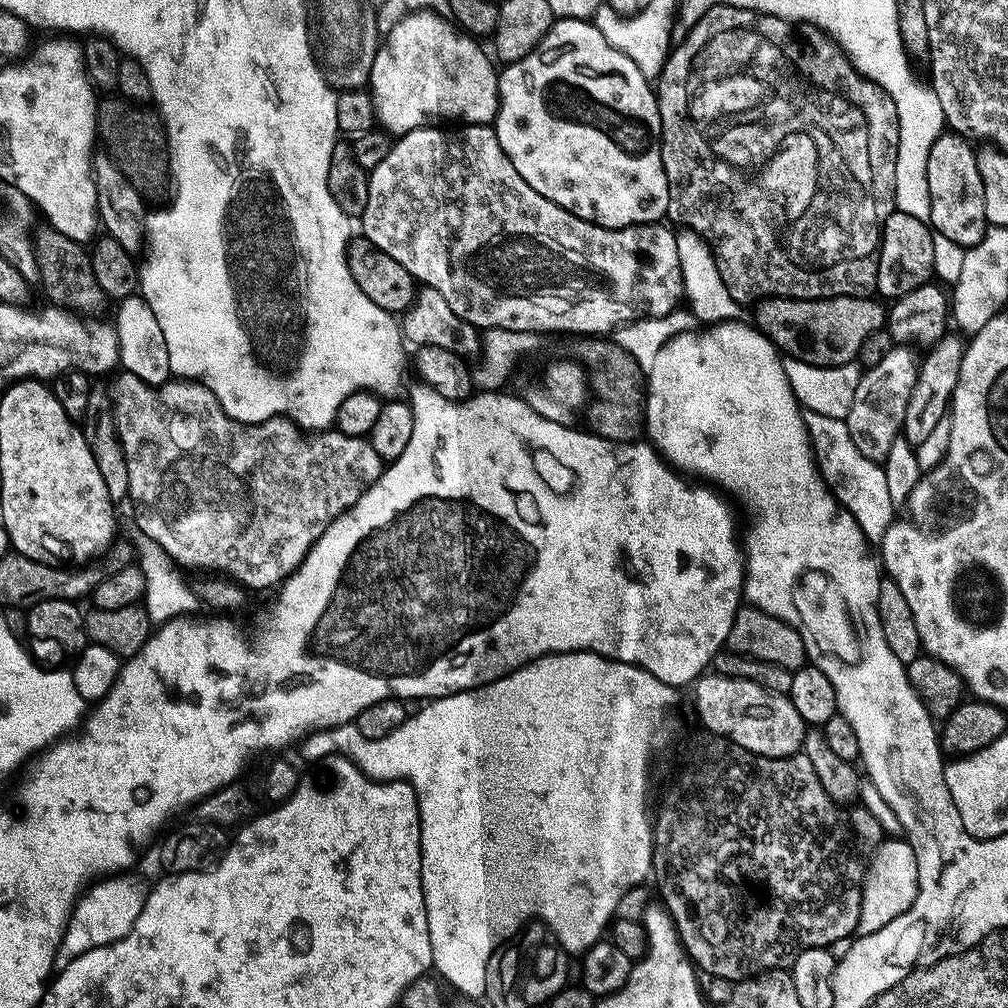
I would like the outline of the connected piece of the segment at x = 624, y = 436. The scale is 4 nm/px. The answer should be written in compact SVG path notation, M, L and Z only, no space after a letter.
M580 338L576 344L575 359L579 361L586 373L586 384L596 395L596 400L589 399L588 424L597 436L603 436L606 440L614 440L617 444L631 444L639 441L646 432L646 421L644 419L644 405L646 403L646 372L639 362L617 344L612 338Z

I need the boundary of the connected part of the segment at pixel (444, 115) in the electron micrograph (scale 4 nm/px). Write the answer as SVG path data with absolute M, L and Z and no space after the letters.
M429 10L409 12L391 27L386 32L386 47L376 49L374 66L368 79L370 95L376 107L376 118L383 131L403 134L433 122L491 125L495 121L496 112L500 109L498 72L497 69L492 69L493 61L490 56L488 61L487 54L476 45L479 43L473 37L457 27L451 19Z

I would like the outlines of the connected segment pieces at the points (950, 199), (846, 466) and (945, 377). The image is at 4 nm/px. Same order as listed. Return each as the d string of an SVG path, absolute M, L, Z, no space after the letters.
M942 134L934 142L928 159L928 185L930 186L930 224L941 237L945 236L947 243L963 249L972 248L984 237L989 227L986 218L986 198L982 186L982 174L978 174L976 152L967 144L969 141L960 134Z
M808 412L806 423L808 435L812 438L812 451L820 465L820 475L836 493L844 509L854 514L854 522L858 522L864 537L869 542L883 540L886 530L894 522L897 515L895 512L898 512L897 505L890 498L883 467L877 461L866 458L866 454L854 446L854 438L850 438L850 430L845 421Z
M944 335L936 344L927 349L928 357L921 359L916 373L916 384L912 387L910 402L906 402L906 418L902 435L913 446L921 446L936 432L940 423L945 423L952 403L952 391L956 388L958 374L962 366L962 358L966 347L965 341L959 335Z

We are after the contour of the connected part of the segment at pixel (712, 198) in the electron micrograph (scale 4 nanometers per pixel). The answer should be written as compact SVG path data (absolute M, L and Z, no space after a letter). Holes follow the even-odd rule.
M717 2L717 4L715 4L715 5L714 5L714 6L713 6L713 8L711 8L711 9L710 9L710 10L706 10L706 14L702 14L702 18L701 18L701 19L700 19L700 20L699 20L699 21L698 21L698 23L696 23L696 24L695 24L695 26L694 26L694 27L693 27L693 28L689 28L689 29L687 29L687 32L686 32L686 35L688 35L688 40L689 40L689 41L688 41L688 40L684 40L684 41L682 41L682 42L681 42L681 44L680 44L680 41L679 41L679 43L677 43L677 44L676 44L676 45L675 45L675 47L673 47L673 48L672 48L672 49L671 49L671 51L669 51L669 54L668 54L668 60L667 60L667 62L666 62L666 63L665 63L665 64L664 64L664 70L663 70L663 72L661 72L661 73L660 73L660 79L659 79L659 80L657 80L657 81L655 81L655 84L654 84L654 91L655 91L655 93L656 93L656 105L657 105L657 106L658 106L658 110L659 110L659 111L660 111L660 134L659 134L659 137L660 137L660 153L661 153L661 154L662 154L662 166L663 166L663 167L664 167L664 169L665 169L665 170L666 170L666 182L667 182L667 183L668 183L668 197L669 197L669 199L670 199L670 200L671 200L671 201L672 201L672 202L673 202L673 203L674 203L674 212L677 212L677 214L678 214L678 215L680 215L680 216L681 216L681 218L682 218L682 219L684 219L684 220L685 220L685 222L686 222L686 223L688 223L688 224L685 224L685 225L687 225L687 227L688 227L688 228L689 228L689 229L691 229L691 231L694 231L694 232L697 232L697 234L699 234L699 236L700 236L700 237L701 237L701 238L703 238L703 240L704 240L704 241L706 241L706 243L708 243L708 244L709 244L709 246L711 246L711 248L712 248L712 253L713 253L713 254L714 254L714 258L715 258L715 259L716 259L716 265L717 265L717 266L718 266L718 270L719 270L719 271L720 271L720 273L721 273L721 274L722 274L722 282L726 282L726 290L730 290L730 294L731 294L731 295L732 295L732 296L733 296L733 297L734 297L734 299L735 299L735 300L739 300L739 301L741 301L741 302L747 302L747 300L749 300L749 302L755 302L755 301L758 301L758 300L763 300L763 299L764 299L764 297L766 297L766 296L798 296L798 297L800 297L800 299L802 299L802 300L820 300L820 299L822 299L822 298L828 298L828 297L829 297L829 296L867 296L867 297L871 297L871 296L872 296L872 295L873 295L873 293L875 293L875 292L876 292L876 274L877 274L877 270L875 270L875 268L874 268L874 266L872 266L872 264L870 264L870 262L864 262L864 258L880 258L880 234L881 234L881 232L883 232L883 231L884 231L884 223L885 223L885 222L886 222L886 217L885 217L885 216L880 216L880 204L878 204L878 198L880 198L880 200L888 200L888 196L890 196L890 192L896 192L896 159L897 159L897 158L898 158L898 152L894 152L894 146L890 146L890 144L888 144L888 146L886 146L886 144L878 144L878 146L872 146L872 144L874 144L874 142L872 142L872 130L870 130L870 128L872 128L872 126L874 126L874 130L878 130L878 132L880 132L880 130L882 130L882 136L878 136L878 132L876 132L876 136L874 136L874 140L892 140L892 142L894 142L894 138L898 138L898 130L899 130L899 129L900 129L900 127L899 127L899 126L898 126L898 114L897 114L897 110L896 110L896 107L895 107L895 106L893 106L893 102L892 102L892 99L891 99L891 98L890 98L890 96L889 96L889 94L888 94L888 92L886 92L886 91L884 91L884 90L882 90L882 88L881 88L881 87L880 87L880 86L878 86L878 85L877 85L877 84L876 84L876 83L875 83L875 82L873 82L873 80L868 80L868 79L867 79L867 78L866 78L866 77L865 77L865 76L864 76L864 75L862 75L862 74L861 74L861 72L860 72L860 71L858 71L858 69L856 69L856 68L855 68L855 67L854 67L854 66L853 66L853 64L852 64L852 62L851 62L851 60L849 60L849 58L848 58L848 56L847 56L847 54L845 54L845 52L843 52L843 51L842 51L842 50L841 50L841 49L840 49L840 45L839 45L839 44L837 44L837 43L836 43L836 41L835 41L835 40L833 40L833 39L832 39L832 37L831 37L831 36L829 36L829 35L828 35L828 33L827 33L827 32L824 32L824 31L822 31L822 30L821 30L821 29L820 29L820 28L817 28L817 27L816 27L816 25L815 25L815 24L805 24L805 23L803 23L803 22L800 22L800 23L797 23L797 24L795 24L795 23L792 23L792 22L791 22L791 21L788 21L788 20L783 20L783 19L782 19L782 18L778 18L778 17L777 17L777 16L766 16L766 15L763 15L763 14L758 14L758 13L756 13L756 12L755 12L755 11L754 11L754 10L750 10L750 9L749 9L749 8L739 8L739 7L738 7L738 6L730 6L730 5L729 5L729 4L728 4L728 3L726 3L726 2ZM691 43L692 43L692 44L704 44L704 45L702 45L702 46L701 46L701 48L700 48L700 49L696 49L696 48L692 48L692 44L691 44ZM788 138L790 138L790 140L802 140L802 142L804 142L804 144L800 144L800 142L798 142L798 146L794 146L794 148L806 148L806 146L808 146L808 148L810 148L810 150L806 150L806 154L804 154L804 150L794 150L794 160L784 160L784 154L786 154L786 152L784 152L784 150L786 150L786 148L784 148L784 144L786 144L786 140L788 140ZM808 182L812 182L812 192L810 192L810 194L808 194L808 200L806 200L806 198L804 198L804 196L796 196L796 194L798 194L798 192L800 192L800 194L806 194L806 190L810 190L810 188L808 188L808 186L810 186L810 184L808 184ZM772 242L774 242L774 250L770 250L770 252L780 252L780 254L782 254L782 256L784 256L784 260L786 260L786 262L788 262L788 264L792 264L792 266L794 266L794 268L796 268L796 270L792 270L792 268L786 268L786 266L784 266L784 264L782 264L782 262L780 262L780 260L778 260L778 262L774 262L774 260L768 260L768 256L766 256L766 254L764 254L764 248L768 248L768 246L772 246Z

